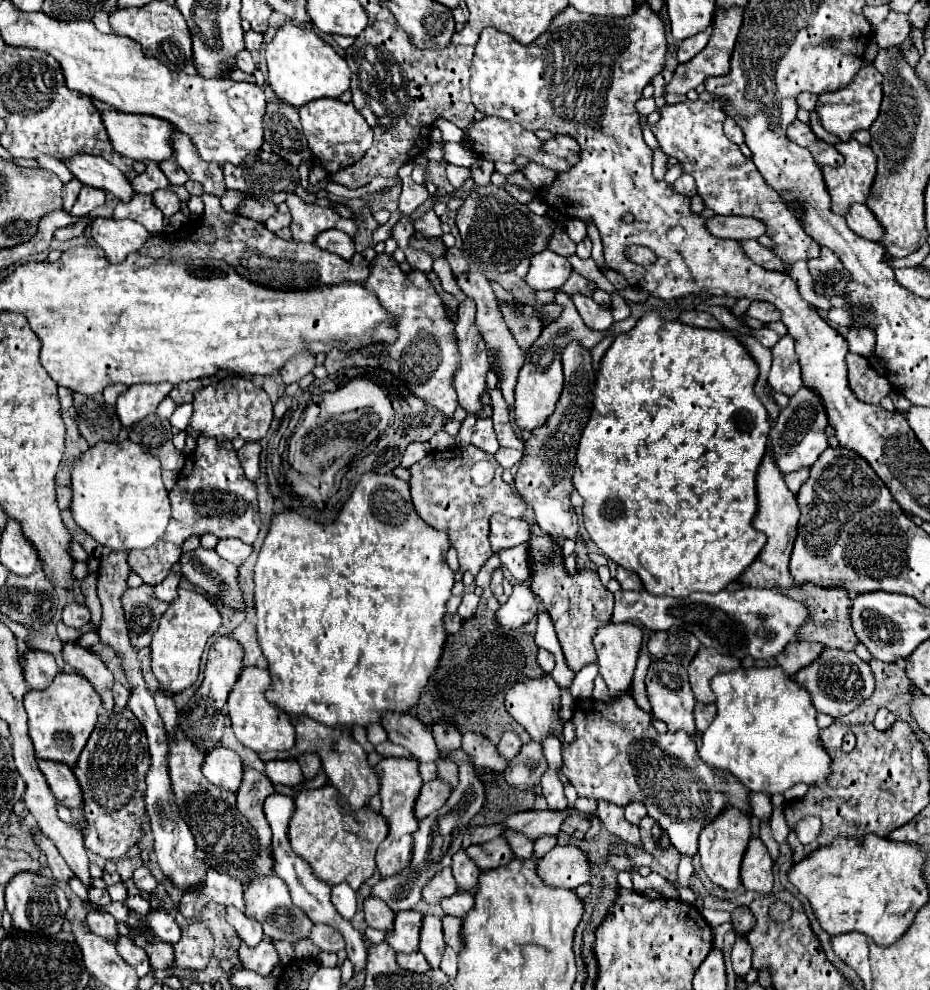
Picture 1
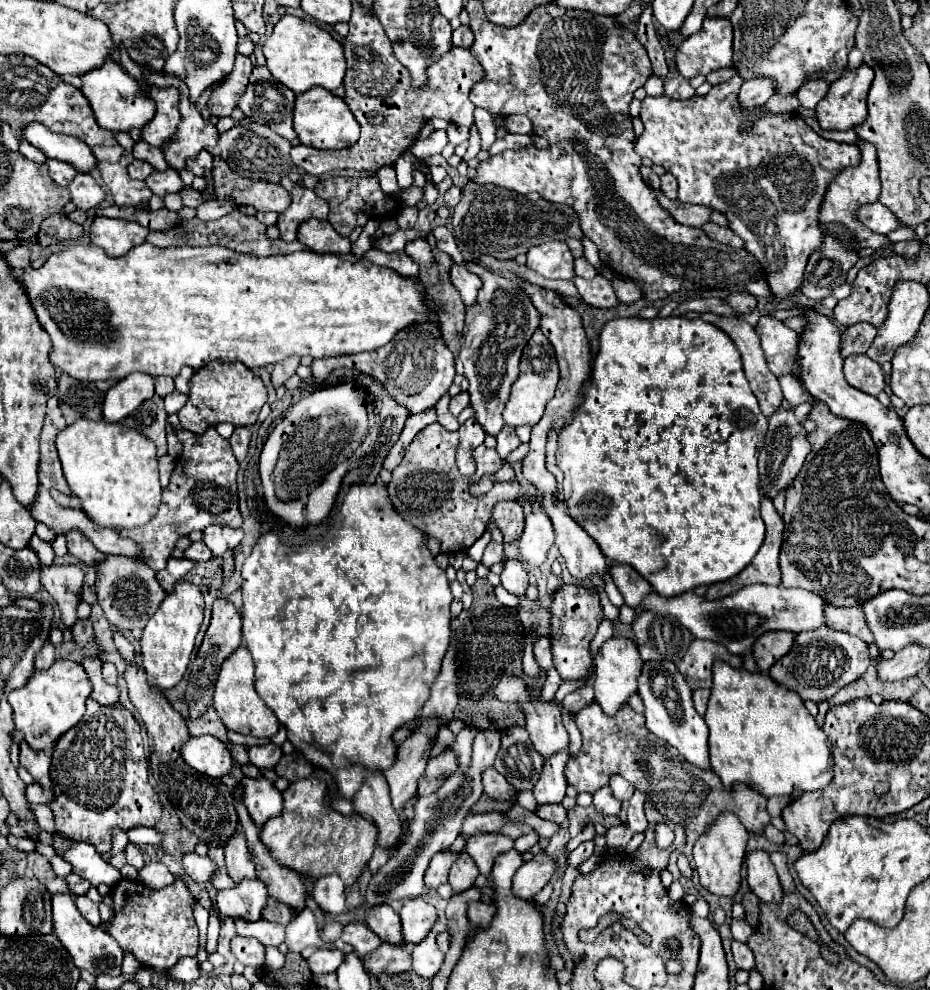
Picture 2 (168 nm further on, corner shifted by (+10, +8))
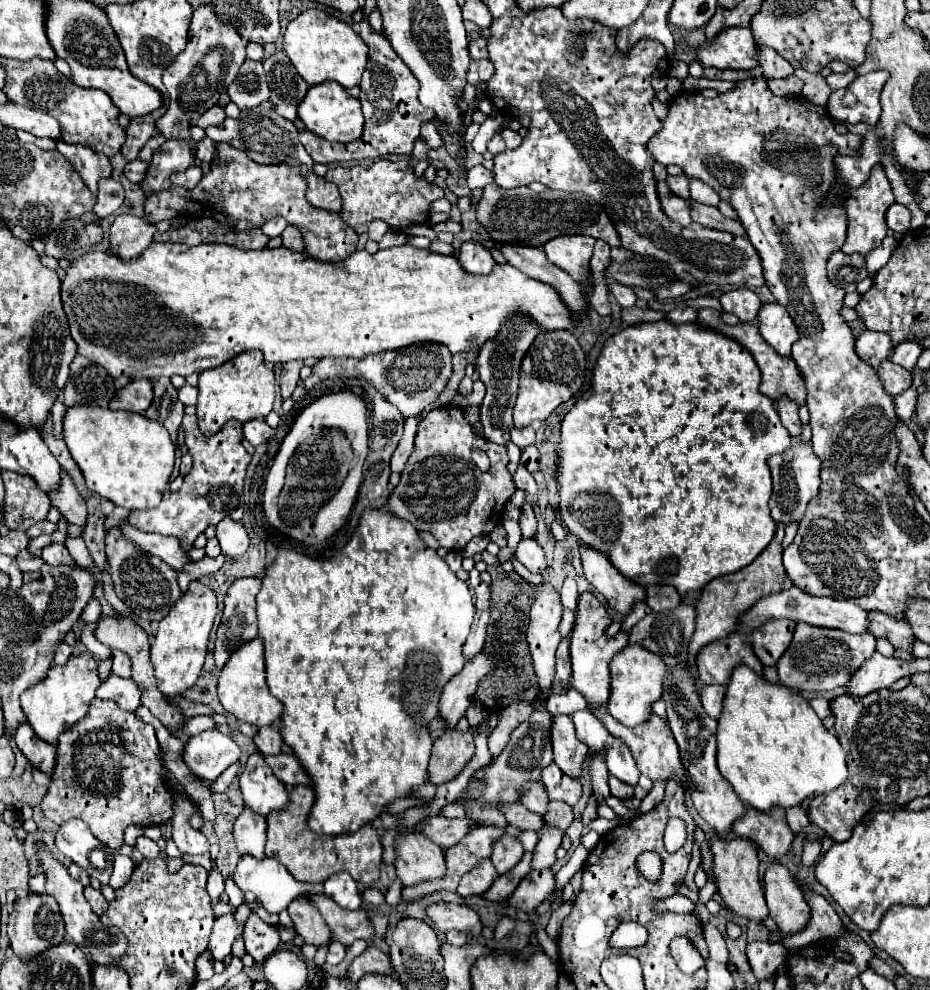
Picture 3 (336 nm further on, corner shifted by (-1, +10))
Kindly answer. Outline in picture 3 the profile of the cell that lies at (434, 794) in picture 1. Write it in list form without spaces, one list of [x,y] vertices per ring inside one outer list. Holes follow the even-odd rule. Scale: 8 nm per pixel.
[[[447,732],[433,744],[431,760],[429,760],[429,782],[439,786],[445,782],[451,782],[457,778],[457,774],[467,766],[467,762],[475,756],[475,744],[473,736],[459,734],[459,732]]]

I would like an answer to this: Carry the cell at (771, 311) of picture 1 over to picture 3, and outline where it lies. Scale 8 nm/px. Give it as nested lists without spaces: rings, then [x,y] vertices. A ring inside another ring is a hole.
[[[737,288],[737,290],[731,290],[731,292],[725,292],[721,298],[719,298],[721,306],[725,312],[729,314],[735,314],[741,322],[749,322],[757,316],[759,308],[761,308],[761,300],[759,296],[749,290],[749,288]]]

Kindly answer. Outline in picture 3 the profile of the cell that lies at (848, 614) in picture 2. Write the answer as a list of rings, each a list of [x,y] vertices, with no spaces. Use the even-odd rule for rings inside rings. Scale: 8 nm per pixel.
[[[871,610],[867,612],[867,630],[877,636],[877,638],[887,638],[895,648],[901,648],[905,652],[911,652],[911,642],[913,642],[913,634],[911,628],[907,626],[907,622],[883,614],[879,610]]]

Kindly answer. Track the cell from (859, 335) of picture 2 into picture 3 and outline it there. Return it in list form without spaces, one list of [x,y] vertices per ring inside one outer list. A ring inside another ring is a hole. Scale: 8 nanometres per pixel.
[[[861,332],[857,338],[855,338],[855,352],[857,356],[867,362],[869,366],[879,366],[881,360],[885,360],[891,352],[891,338],[883,332]]]

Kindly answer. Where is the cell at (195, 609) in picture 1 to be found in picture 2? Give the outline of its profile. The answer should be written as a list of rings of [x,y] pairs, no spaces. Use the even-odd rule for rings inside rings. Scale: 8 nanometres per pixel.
[[[184,580],[176,582],[174,592],[168,594],[166,600],[160,604],[158,612],[150,618],[140,638],[142,658],[144,658],[142,666],[148,674],[148,684],[152,684],[152,688],[170,690],[182,680],[190,662],[194,638],[200,630],[202,618],[204,618],[204,596],[200,588]]]

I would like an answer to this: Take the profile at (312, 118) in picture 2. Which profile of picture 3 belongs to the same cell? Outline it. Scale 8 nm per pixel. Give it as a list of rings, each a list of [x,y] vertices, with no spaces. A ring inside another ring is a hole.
[[[323,82],[319,86],[311,86],[307,96],[297,108],[301,122],[309,132],[319,134],[329,142],[355,142],[363,134],[363,112],[357,98],[349,96],[343,86],[337,82]]]

